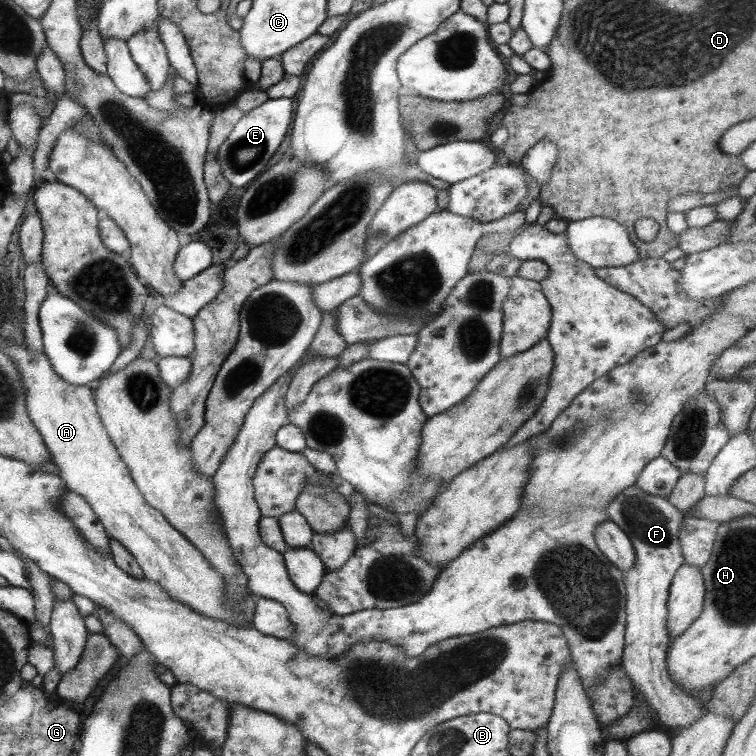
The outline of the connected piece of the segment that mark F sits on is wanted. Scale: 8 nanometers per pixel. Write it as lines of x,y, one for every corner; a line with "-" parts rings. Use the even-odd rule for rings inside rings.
633,484
629,488
619,492
611,502
605,506
605,512
608,519
614,522
632,542
635,553
633,566
624,573
623,586
625,588
625,626
624,626
624,647
622,650
622,659
620,666
628,679
634,686
638,686
638,692
645,699
649,709
655,713
656,724
659,729
672,735
674,732
685,729
687,725
693,725
705,710
689,698
677,685
671,682
667,674
665,657
669,645
668,626
667,626
667,607
668,588
675,574
675,571
684,564
684,558
681,554
678,541
679,527
681,526
683,514
681,514
667,498
659,498
653,494
641,492
637,485

